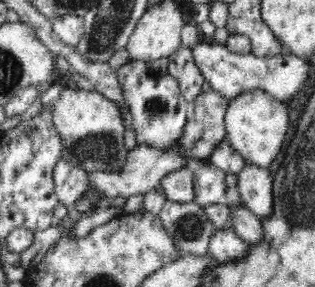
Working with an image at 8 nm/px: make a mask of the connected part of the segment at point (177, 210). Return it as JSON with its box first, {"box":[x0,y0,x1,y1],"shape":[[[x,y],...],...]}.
{"box":[159,200,213,256],"shape":[[[167,200],[159,212],[164,229],[178,246],[178,256],[208,254],[213,224],[204,208],[196,201],[179,203]]]}

